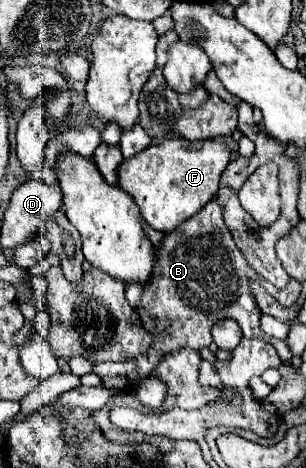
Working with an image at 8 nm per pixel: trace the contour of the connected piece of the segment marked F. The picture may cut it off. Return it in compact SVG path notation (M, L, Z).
M174 137L124 159L118 167L118 181L120 187L130 193L140 207L142 219L152 229L170 233L216 195L220 175L228 163L230 149L222 141L208 139L202 143L188 143L186 139Z

